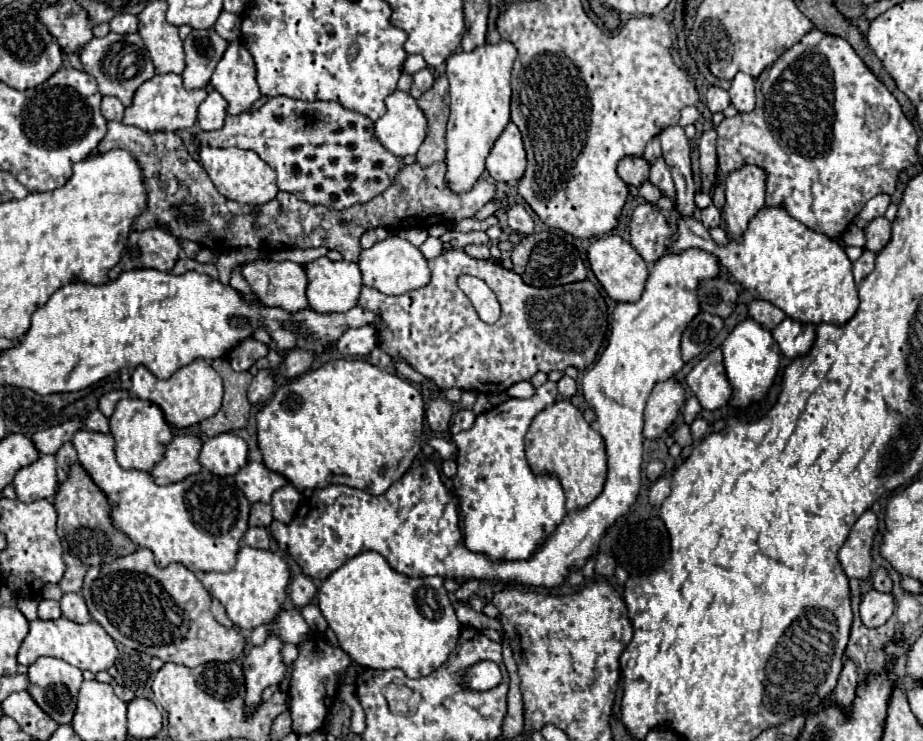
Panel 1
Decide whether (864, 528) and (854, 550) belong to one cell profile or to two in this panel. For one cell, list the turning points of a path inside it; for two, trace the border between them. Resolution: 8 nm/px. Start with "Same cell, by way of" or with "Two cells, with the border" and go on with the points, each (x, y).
Same cell, by way of (856, 539)

